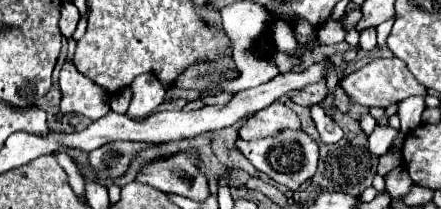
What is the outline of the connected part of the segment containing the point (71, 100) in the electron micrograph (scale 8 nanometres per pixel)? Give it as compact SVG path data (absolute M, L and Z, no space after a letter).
M66 61L60 71L60 91L62 103L60 111L80 113L92 121L104 117L110 111L112 93L88 79L74 67L74 61Z

